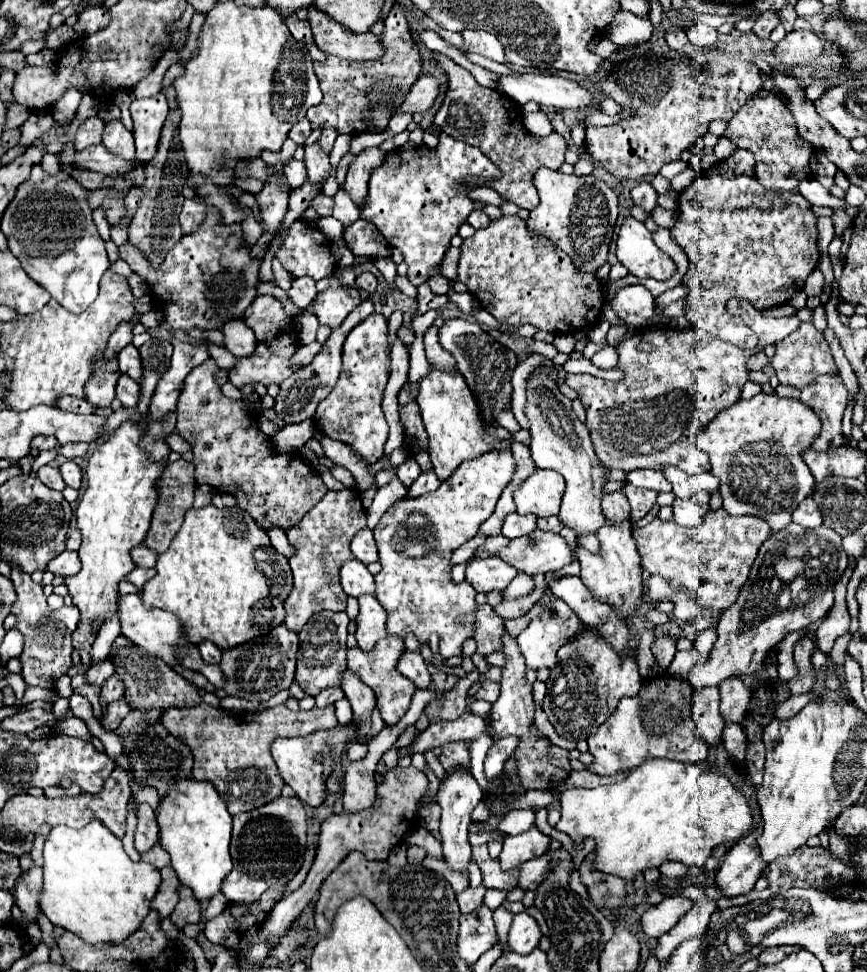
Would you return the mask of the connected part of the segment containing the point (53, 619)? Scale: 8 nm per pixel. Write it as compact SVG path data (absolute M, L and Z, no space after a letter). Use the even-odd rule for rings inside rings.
M13 567L11 581L13 581L15 591L17 591L17 601L11 609L11 613L17 615L15 627L25 637L25 647L21 653L23 679L27 685L39 685L45 689L55 689L57 679L71 669L71 651L73 651L71 635L79 623L79 609L75 605L63 605L53 615L53 609L49 607L49 603L43 595L43 587L37 585L31 579L31 575L23 575L21 571L15 571L15 567Z

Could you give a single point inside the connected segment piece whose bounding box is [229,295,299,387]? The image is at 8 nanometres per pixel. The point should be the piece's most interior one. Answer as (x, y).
(276, 339)

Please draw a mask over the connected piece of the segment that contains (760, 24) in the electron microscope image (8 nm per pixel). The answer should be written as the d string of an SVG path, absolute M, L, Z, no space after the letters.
M765 11L765 13L761 13L761 17L755 21L753 31L757 33L757 37L767 39L769 33L771 33L777 25L779 25L779 13L777 13L777 11Z

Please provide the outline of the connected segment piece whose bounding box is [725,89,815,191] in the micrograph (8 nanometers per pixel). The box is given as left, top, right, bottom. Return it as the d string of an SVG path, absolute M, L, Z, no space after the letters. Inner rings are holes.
M761 89L731 117L725 137L731 139L737 147L747 149L755 155L755 179L761 187L771 191L789 191L797 189L803 179L809 177L809 157L815 153L815 147L801 139L795 127L793 115L777 101L777 95Z

